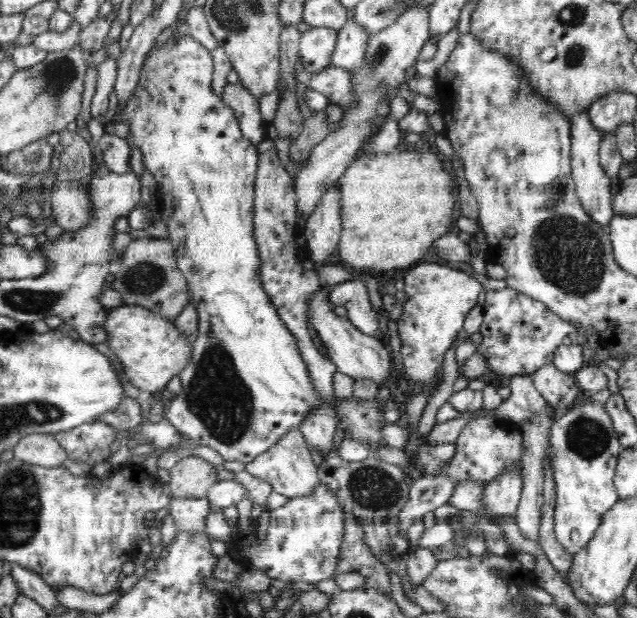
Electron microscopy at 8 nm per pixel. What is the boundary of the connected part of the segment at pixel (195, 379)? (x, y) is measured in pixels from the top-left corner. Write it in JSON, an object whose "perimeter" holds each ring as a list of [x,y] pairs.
{"perimeter":[[[189,35],[181,37],[176,41],[168,40],[162,47],[152,48],[150,57],[146,58],[140,80],[135,94],[130,98],[126,107],[118,108],[122,113],[122,122],[130,122],[130,130],[126,136],[126,140],[131,147],[139,148],[143,154],[143,162],[146,167],[154,175],[154,179],[158,184],[158,194],[163,200],[161,221],[165,223],[169,232],[169,239],[175,246],[175,255],[177,256],[177,265],[180,272],[187,280],[188,290],[190,294],[189,302],[194,305],[196,313],[198,313],[199,323],[197,324],[197,332],[195,341],[191,344],[191,353],[188,359],[188,364],[179,372],[179,377],[182,385],[182,393],[175,399],[171,400],[170,408],[167,410],[167,421],[180,433],[191,441],[191,444],[200,446],[209,446],[217,450],[222,458],[230,460],[238,460],[248,464],[252,462],[256,456],[264,454],[268,448],[272,448],[276,442],[280,442],[290,430],[300,428],[300,424],[308,418],[310,412],[314,412],[316,408],[322,406],[324,399],[316,393],[308,367],[300,355],[296,337],[290,333],[290,330],[284,326],[284,322],[278,316],[276,308],[272,305],[268,293],[264,291],[262,279],[258,275],[260,268],[260,253],[256,247],[256,239],[254,239],[254,202],[255,202],[255,178],[258,168],[258,158],[260,153],[256,150],[257,144],[252,144],[247,138],[243,137],[240,130],[237,118],[234,114],[234,109],[230,109],[224,105],[222,98],[213,94],[212,91],[212,76],[213,76],[213,57],[210,52],[198,41],[192,39]]]}

